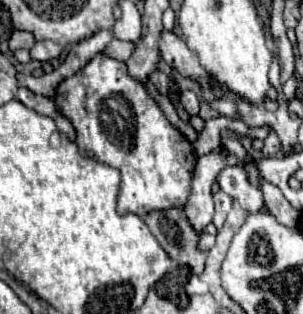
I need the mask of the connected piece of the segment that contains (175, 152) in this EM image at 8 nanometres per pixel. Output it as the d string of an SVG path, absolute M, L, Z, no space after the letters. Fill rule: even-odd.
M96 54L80 72L62 80L56 88L56 106L76 128L76 144L82 156L94 158L102 164L118 168L122 174L118 212L146 216L152 210L184 208L192 190L192 176L196 166L196 152L192 144L166 120L158 104L150 98L146 88L126 72L126 64Z

